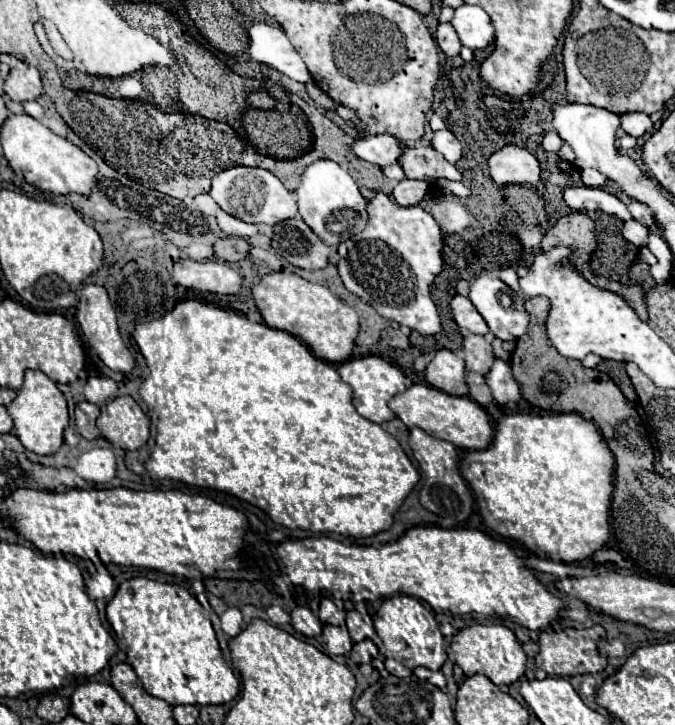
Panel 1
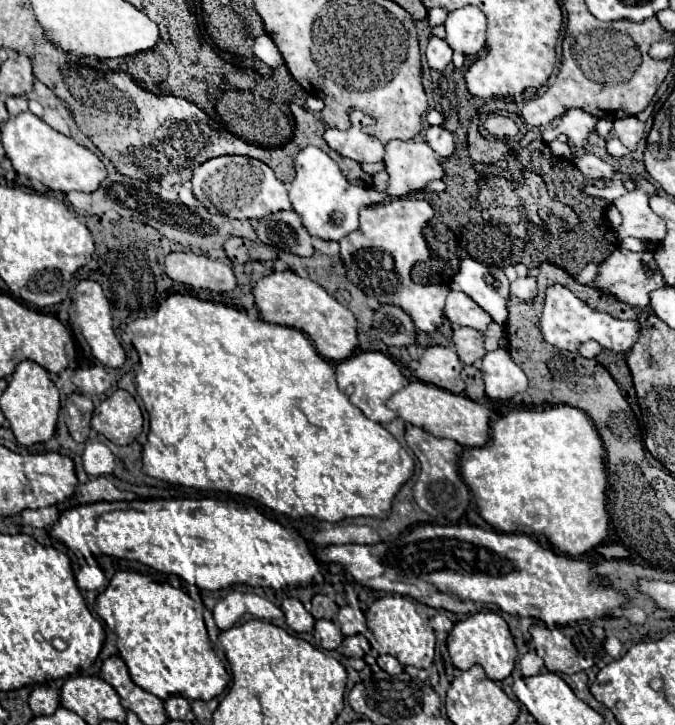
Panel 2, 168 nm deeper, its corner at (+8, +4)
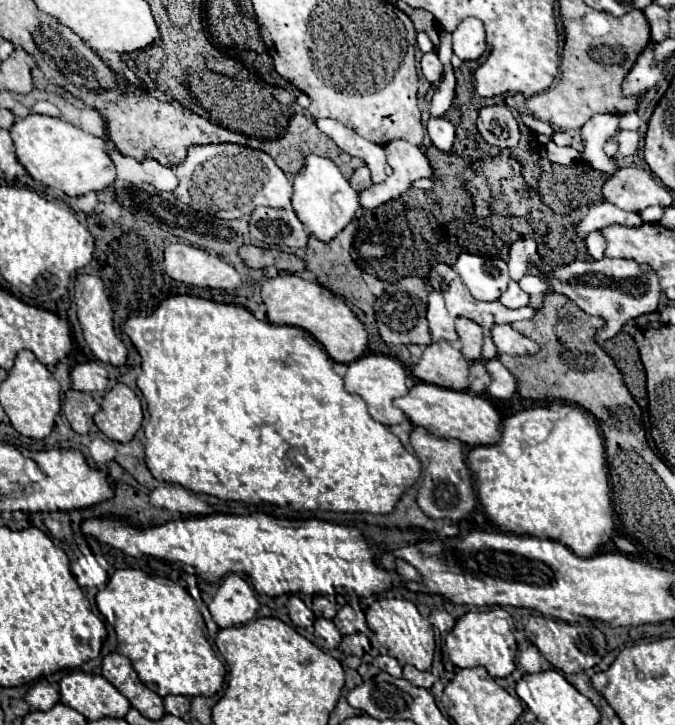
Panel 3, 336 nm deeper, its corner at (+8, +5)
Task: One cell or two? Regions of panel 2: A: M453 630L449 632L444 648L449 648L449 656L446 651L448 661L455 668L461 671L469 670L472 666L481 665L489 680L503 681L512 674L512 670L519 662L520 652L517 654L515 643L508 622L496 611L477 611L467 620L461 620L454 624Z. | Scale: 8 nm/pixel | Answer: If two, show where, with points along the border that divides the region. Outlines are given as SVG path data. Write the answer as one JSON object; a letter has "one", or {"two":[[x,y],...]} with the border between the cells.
{"A":"one"}

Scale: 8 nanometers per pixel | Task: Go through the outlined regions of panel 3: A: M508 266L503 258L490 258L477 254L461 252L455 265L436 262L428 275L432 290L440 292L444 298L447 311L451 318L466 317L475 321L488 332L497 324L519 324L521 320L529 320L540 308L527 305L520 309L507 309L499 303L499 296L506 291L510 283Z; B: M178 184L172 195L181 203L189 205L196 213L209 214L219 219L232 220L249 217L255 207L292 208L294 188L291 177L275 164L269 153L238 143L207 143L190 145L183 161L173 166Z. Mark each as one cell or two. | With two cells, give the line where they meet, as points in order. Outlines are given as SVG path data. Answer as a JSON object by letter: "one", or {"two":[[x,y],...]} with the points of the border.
{"A":{"two":[[452,266],[466,288],[477,299],[498,300]]},"B":"one"}

